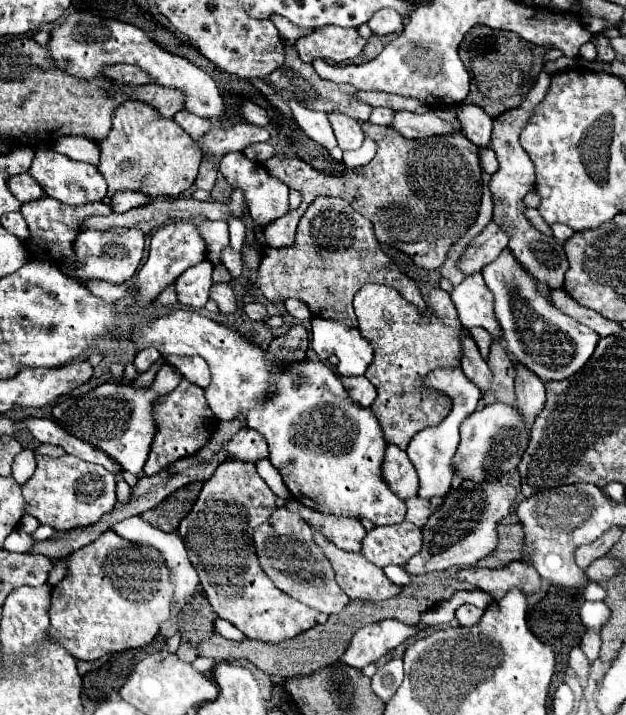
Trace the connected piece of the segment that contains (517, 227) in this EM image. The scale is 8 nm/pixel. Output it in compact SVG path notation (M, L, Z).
M545 72L539 74L535 86L529 90L527 98L523 100L523 104L519 108L507 110L501 116L497 116L493 120L493 136L491 136L491 148L497 154L499 160L499 170L493 174L489 188L493 194L493 222L497 222L499 226L503 226L503 230L507 230L509 234L509 250L515 254L515 258L523 264L523 268L539 282L547 284L549 288L563 288L563 276L567 272L567 256L563 250L563 244L559 244L553 236L545 236L539 230L535 230L531 226L531 222L525 218L523 210L523 196L533 190L535 186L535 170L533 170L533 162L531 158L525 154L525 150L521 148L519 142L519 134L525 128L527 120L531 118L533 110L537 108L537 104L545 98L547 90L549 90L549 76Z

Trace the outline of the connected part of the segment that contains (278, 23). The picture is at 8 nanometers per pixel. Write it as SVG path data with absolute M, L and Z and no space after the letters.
M273 14L271 22L273 22L273 24L275 24L275 28L279 30L279 36L281 36L283 44L287 44L287 46L293 46L293 44L297 42L297 38L307 36L307 34L311 34L311 32L313 32L313 30L309 30L309 28L293 26L293 22L289 22L287 18L281 18L279 14Z

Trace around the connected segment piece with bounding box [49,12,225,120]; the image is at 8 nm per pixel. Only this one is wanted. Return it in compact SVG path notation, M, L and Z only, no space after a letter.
M73 12L59 28L51 32L49 54L59 68L65 68L65 72L73 74L75 78L93 78L101 74L103 66L107 64L133 64L147 72L155 80L155 84L181 90L181 94L185 96L187 112L205 120L217 120L225 112L223 96L215 80L207 72L191 64L187 58L163 50L141 28L133 24L99 18L87 12Z

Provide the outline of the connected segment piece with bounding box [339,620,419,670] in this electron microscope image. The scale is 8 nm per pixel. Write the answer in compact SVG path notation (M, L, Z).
M383 620L375 624L367 624L355 632L351 644L345 650L345 656L339 662L345 662L357 670L375 662L389 650L397 648L407 638L415 636L419 630L415 626L405 626L397 620Z

